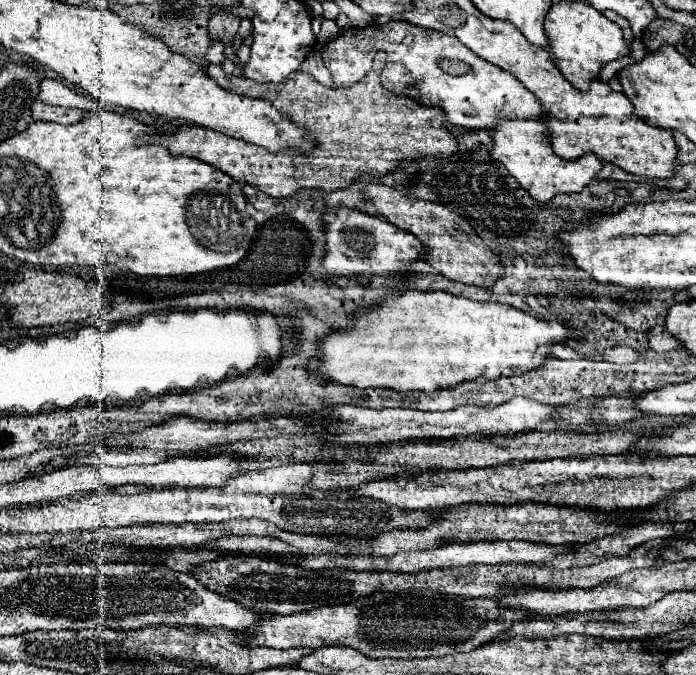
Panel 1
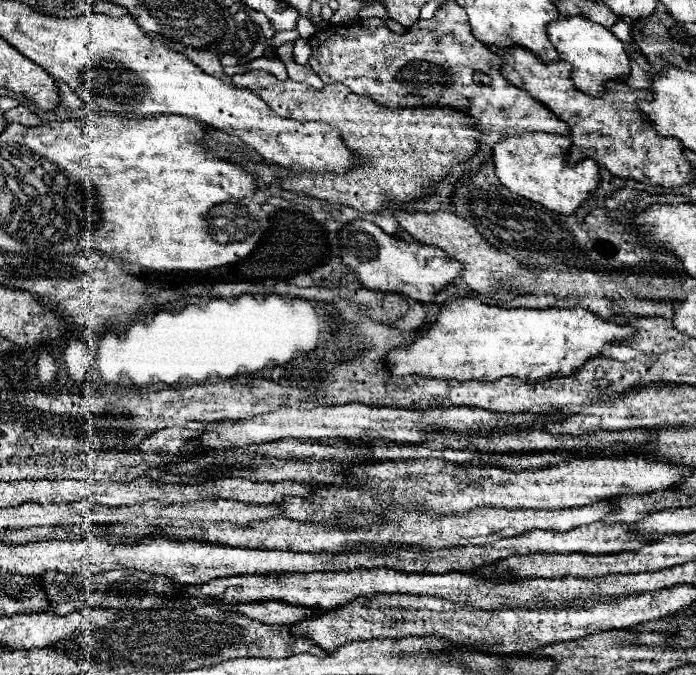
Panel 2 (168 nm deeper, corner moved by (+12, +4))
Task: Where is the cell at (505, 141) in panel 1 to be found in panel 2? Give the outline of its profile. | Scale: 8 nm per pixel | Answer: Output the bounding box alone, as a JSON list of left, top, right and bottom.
[492,133,600,215]

